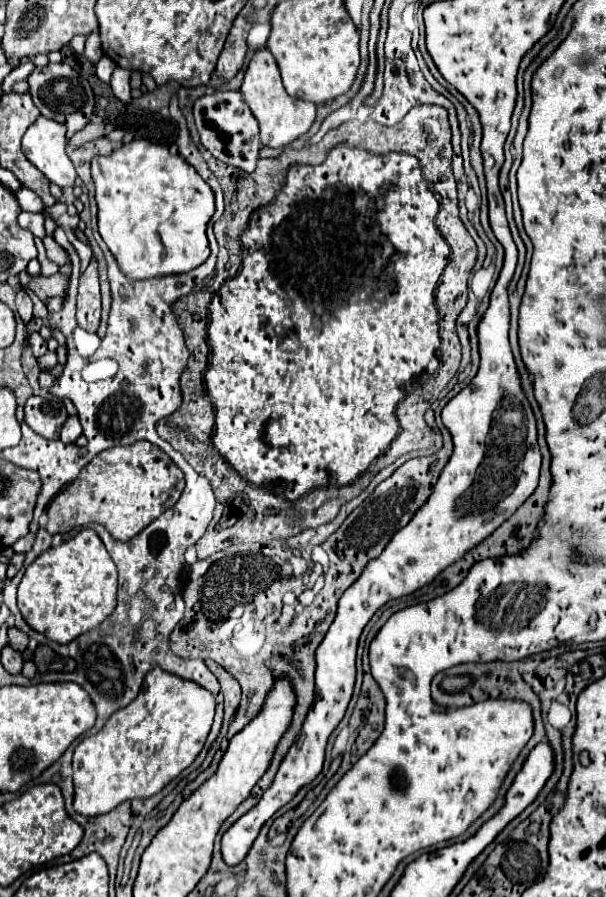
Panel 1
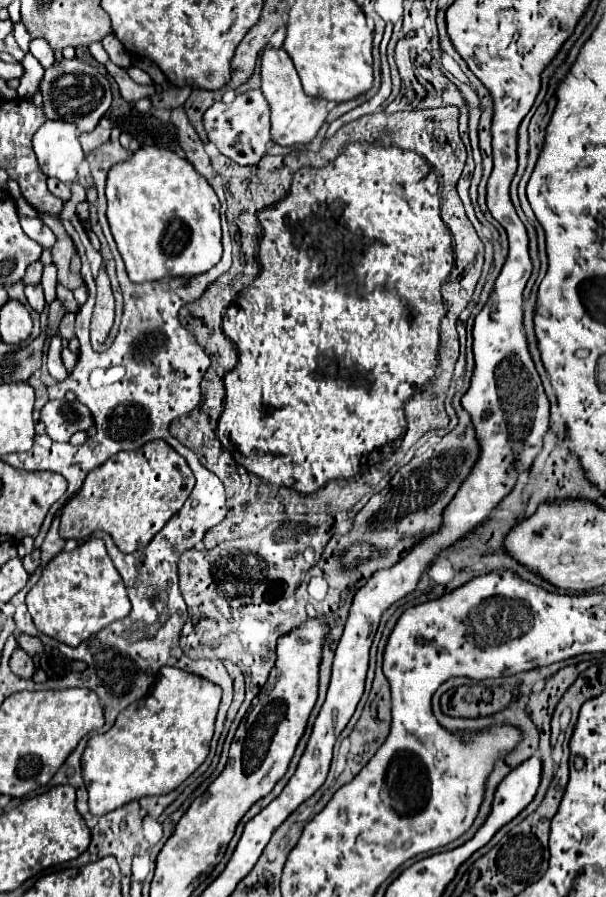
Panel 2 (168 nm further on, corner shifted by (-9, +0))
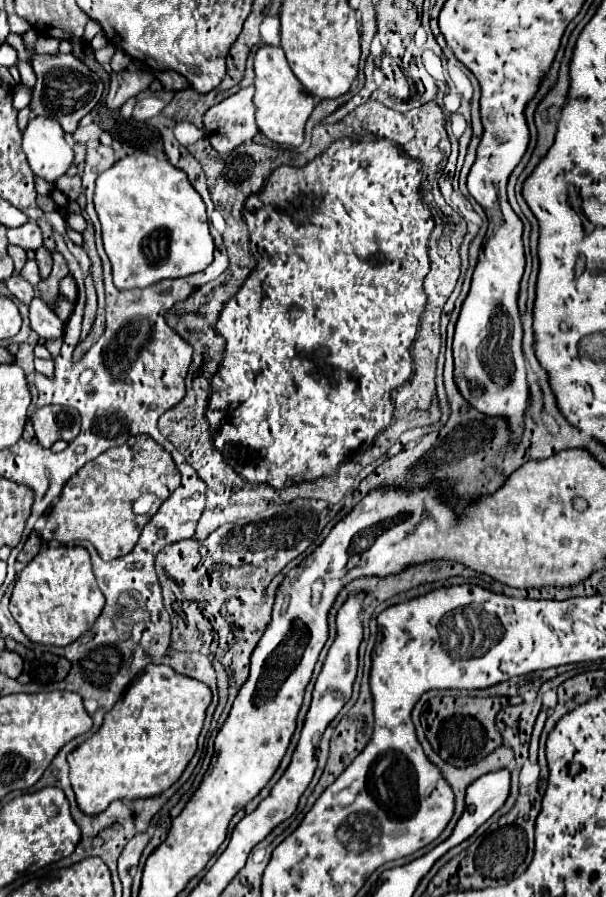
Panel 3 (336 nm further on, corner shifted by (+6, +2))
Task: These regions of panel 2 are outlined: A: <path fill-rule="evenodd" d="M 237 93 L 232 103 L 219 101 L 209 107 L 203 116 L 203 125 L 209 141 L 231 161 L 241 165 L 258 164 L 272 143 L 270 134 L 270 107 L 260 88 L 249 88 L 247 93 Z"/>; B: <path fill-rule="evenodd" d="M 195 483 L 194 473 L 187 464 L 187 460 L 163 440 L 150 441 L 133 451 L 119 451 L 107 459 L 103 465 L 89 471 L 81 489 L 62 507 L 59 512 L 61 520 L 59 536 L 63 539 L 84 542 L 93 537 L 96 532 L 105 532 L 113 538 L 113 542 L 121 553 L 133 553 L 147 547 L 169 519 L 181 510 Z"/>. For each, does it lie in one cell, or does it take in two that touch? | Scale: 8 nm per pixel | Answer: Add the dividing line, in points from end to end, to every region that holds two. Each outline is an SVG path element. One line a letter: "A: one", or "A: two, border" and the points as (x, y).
A: one
B: one

